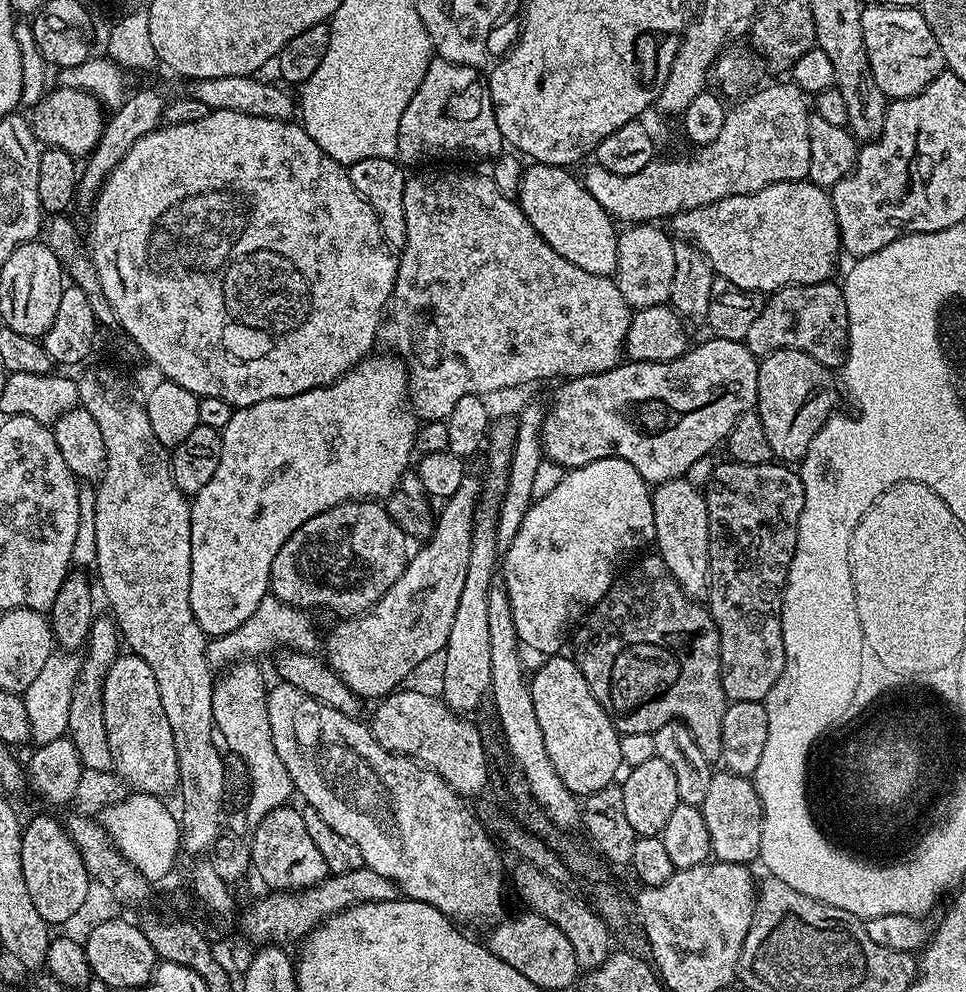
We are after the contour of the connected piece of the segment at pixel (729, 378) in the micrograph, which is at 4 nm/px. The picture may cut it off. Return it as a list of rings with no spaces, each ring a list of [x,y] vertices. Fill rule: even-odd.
[[[721,336],[707,339],[702,341],[697,348],[696,345],[689,347],[684,355],[673,360],[621,362],[615,368],[605,372],[599,372],[593,376],[577,376],[561,383],[564,385],[561,386],[560,393],[557,394],[556,401],[552,404],[552,409],[549,407],[545,411],[544,425],[540,431],[540,445],[544,448],[545,457],[565,470],[581,468],[590,462],[601,460],[602,458],[622,458],[626,462],[630,462],[630,466],[634,466],[634,470],[638,470],[638,474],[649,486],[664,484],[668,480],[678,480],[687,477],[690,466],[694,466],[694,462],[698,462],[698,458],[715,453],[717,451],[715,448],[719,444],[721,447],[727,441],[730,430],[738,422],[738,418],[742,418],[742,414],[755,409],[756,395],[758,394],[758,370],[760,369],[758,357],[744,345],[744,341],[727,340]]]

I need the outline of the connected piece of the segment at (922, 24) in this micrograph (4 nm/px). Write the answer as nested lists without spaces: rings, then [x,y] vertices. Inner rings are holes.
[[[891,2],[872,4],[862,11],[862,42],[866,42],[866,58],[870,62],[870,70],[874,74],[874,82],[878,82],[878,90],[882,90],[885,98],[905,100],[922,91],[940,72],[945,71],[944,55],[926,22],[919,7],[899,8]]]

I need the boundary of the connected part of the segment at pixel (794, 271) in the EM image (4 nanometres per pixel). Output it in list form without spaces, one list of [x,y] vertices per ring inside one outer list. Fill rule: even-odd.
[[[807,178],[778,182],[757,192],[722,198],[701,208],[680,212],[671,217],[671,224],[671,235],[695,244],[716,276],[757,294],[771,294],[791,284],[823,284],[831,281],[832,271],[842,257],[838,218],[834,214],[832,197]]]

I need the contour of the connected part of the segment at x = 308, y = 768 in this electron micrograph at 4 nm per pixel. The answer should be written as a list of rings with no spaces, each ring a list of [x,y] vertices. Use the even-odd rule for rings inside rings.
[[[276,682],[276,685],[273,683],[267,689],[267,697],[270,731],[273,735],[274,748],[278,752],[278,757],[281,758],[283,765],[286,766],[287,773],[290,774],[295,791],[298,796],[305,800],[303,803],[309,808],[318,810],[318,814],[322,814],[323,820],[333,830],[338,830],[338,834],[342,834],[342,838],[350,838],[350,842],[354,842],[354,846],[358,846],[358,850],[364,859],[364,867],[382,874],[382,878],[390,878],[390,882],[394,882],[397,889],[407,899],[426,902],[430,906],[434,906],[443,916],[447,916],[449,920],[457,925],[468,926],[464,924],[473,924],[476,928],[485,927],[484,929],[487,929],[489,926],[495,926],[505,919],[504,884],[506,888],[506,868],[504,872],[504,864],[500,861],[500,852],[496,849],[498,847],[497,841],[493,839],[488,829],[481,824],[475,811],[469,805],[468,808],[464,805],[467,804],[465,797],[455,792],[438,773],[413,760],[411,756],[402,756],[398,752],[385,750],[374,738],[372,729],[367,723],[359,724],[361,721],[357,717],[338,714],[338,710],[310,698],[310,694],[298,690],[298,686],[290,686],[283,682]]]

